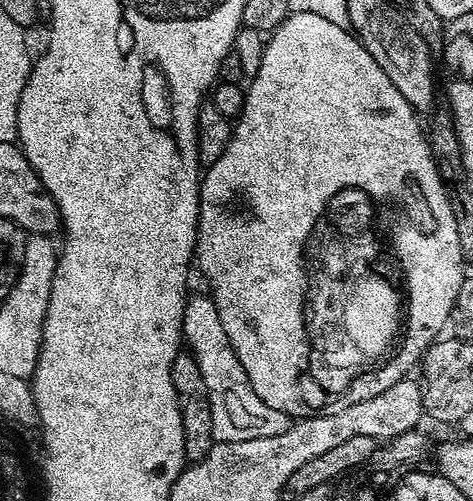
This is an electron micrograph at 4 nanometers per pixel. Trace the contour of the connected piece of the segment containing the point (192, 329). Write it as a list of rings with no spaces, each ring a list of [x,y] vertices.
[[[188,295],[183,315],[183,340],[186,347],[187,344],[191,347],[190,355],[201,370],[201,378],[205,378],[207,400],[213,410],[213,434],[216,441],[241,442],[249,438],[269,438],[289,427],[289,417],[273,410],[273,406],[265,406],[265,402],[257,398],[257,390],[253,390],[249,374],[245,374],[245,366],[241,366],[229,342],[229,334],[225,334],[221,318],[217,318],[217,306],[210,295]]]

